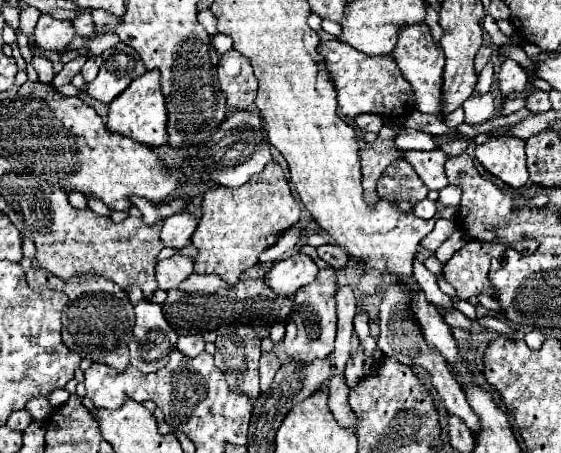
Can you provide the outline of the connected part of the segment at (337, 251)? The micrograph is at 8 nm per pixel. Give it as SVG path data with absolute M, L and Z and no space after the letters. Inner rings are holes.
M321 245L321 247L317 247L317 255L319 255L319 259L323 259L325 263L329 263L335 269L343 267L349 257L339 245Z

